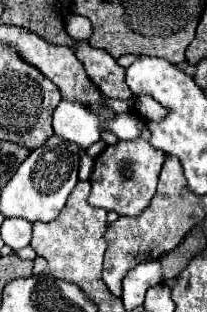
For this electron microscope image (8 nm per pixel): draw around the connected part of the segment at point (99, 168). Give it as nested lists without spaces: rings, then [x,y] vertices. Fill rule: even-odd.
[[[141,136],[131,142],[117,142],[113,146],[107,146],[97,158],[91,174],[91,194],[89,204],[103,210],[113,210],[119,216],[137,216],[143,212],[143,208],[151,202],[159,170],[163,166],[165,152],[153,148],[147,140],[147,136]]]

